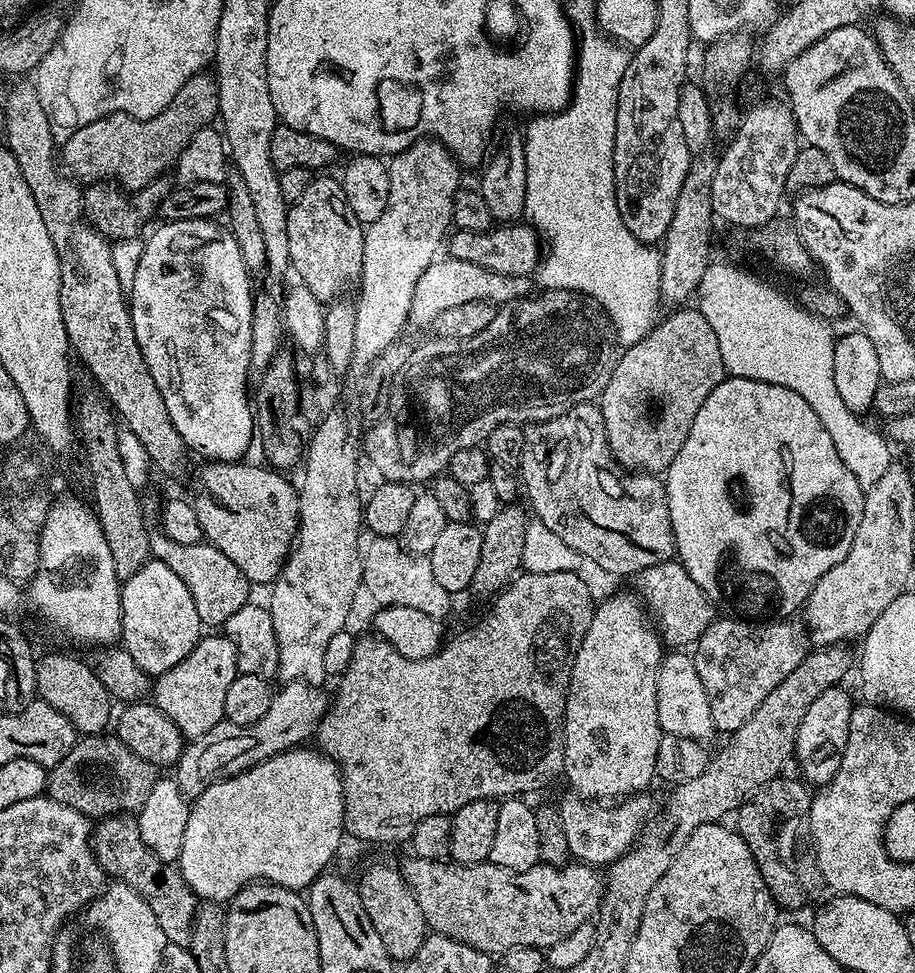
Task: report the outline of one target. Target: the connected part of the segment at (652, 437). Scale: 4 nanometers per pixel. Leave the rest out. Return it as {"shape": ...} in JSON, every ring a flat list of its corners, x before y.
{"shape":[[692,306,669,312,672,313,665,320,663,317,637,344,619,353,610,378,598,397,612,457,633,472,667,473,670,462,674,462,678,450,682,450,682,442,686,442,690,434,690,426,694,426,694,414,698,414,710,390,726,379,722,350,718,350,718,338,710,322,706,322,703,314]]}

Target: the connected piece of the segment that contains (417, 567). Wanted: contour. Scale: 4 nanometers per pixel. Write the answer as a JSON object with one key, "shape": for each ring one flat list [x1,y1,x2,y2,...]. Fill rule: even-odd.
{"shape":[[373,535,370,540,372,541,369,544,367,541,362,548,363,591,368,591,377,600,377,605,411,606,414,610,422,610,443,621,452,608,454,596,453,593,442,590,442,585,435,580,427,555,409,550,399,539,391,536]]}

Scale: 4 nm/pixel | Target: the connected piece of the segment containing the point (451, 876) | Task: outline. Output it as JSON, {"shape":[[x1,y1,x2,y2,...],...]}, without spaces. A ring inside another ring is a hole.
{"shape":[[411,858,402,865,402,873,405,882,409,886,414,898,417,899,418,907,422,910,425,916,427,927,431,929,437,936,445,936,446,938,454,938,458,942,462,942,466,946,474,946,474,950,482,950,489,954,499,954,506,950,514,950,518,946,530,946,531,948,538,948,547,950,555,946,559,940,565,940,570,934,574,934,574,930,578,930,578,926,589,923,600,911,600,898,604,895,604,886,602,883,602,876,593,865,582,864,579,862,569,862,563,867,556,867,554,865,546,865,543,863,530,866,530,870,506,870,502,866,485,862,482,864,458,864,455,862,445,862,443,859,439,860,422,860,419,858]]}

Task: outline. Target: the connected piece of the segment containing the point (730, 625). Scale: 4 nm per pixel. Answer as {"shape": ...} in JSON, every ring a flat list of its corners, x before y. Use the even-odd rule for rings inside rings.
{"shape":[[717,618,701,634,694,645,692,661,702,678,702,690,710,702,717,733,731,734,762,706,762,698,796,669,806,654,806,636,796,622,753,622,747,618]]}

